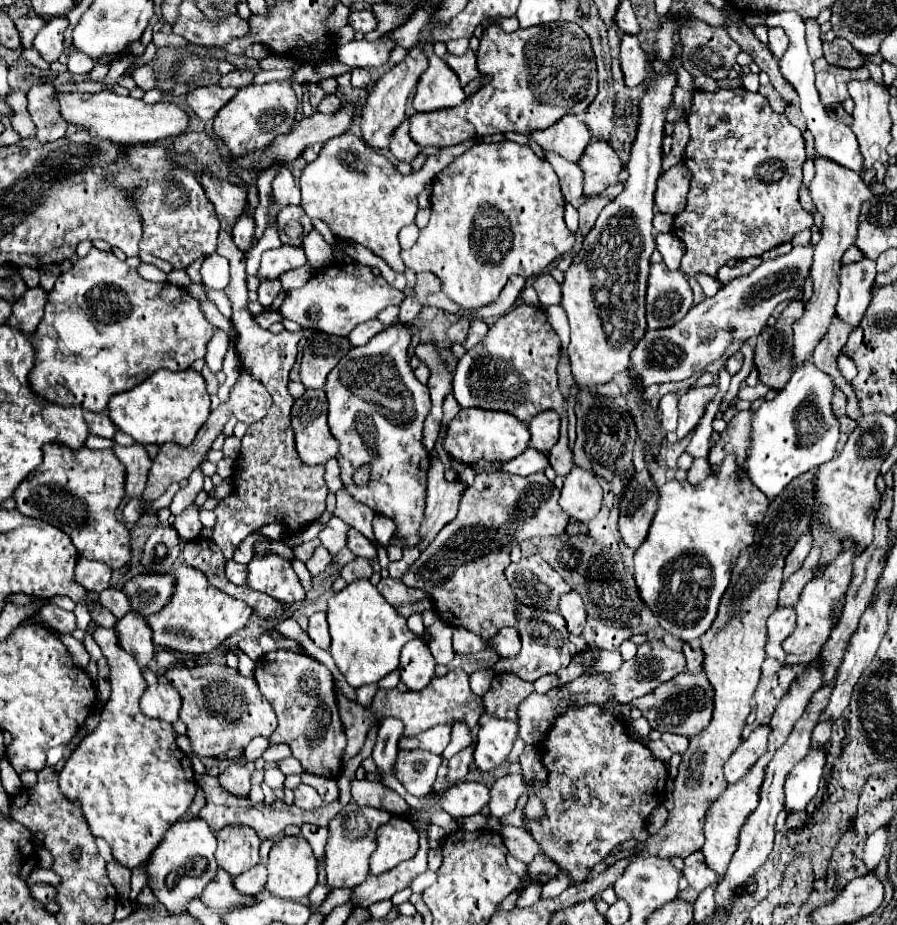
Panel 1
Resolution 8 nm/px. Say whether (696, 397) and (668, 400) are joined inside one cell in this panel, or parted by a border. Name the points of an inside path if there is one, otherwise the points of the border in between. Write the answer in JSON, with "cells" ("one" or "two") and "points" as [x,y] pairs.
{"cells":"two","points":[[675,431],[679,417],[679,398]]}

